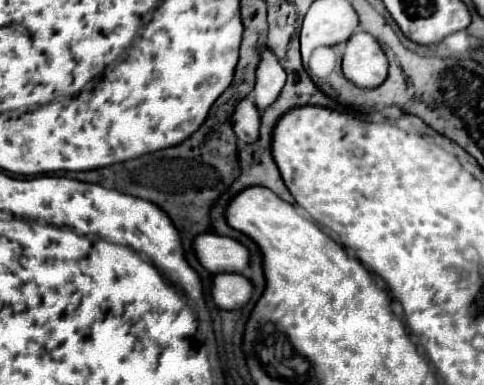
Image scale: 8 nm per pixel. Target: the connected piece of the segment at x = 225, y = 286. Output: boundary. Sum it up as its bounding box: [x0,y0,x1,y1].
[211,275,253,309]

